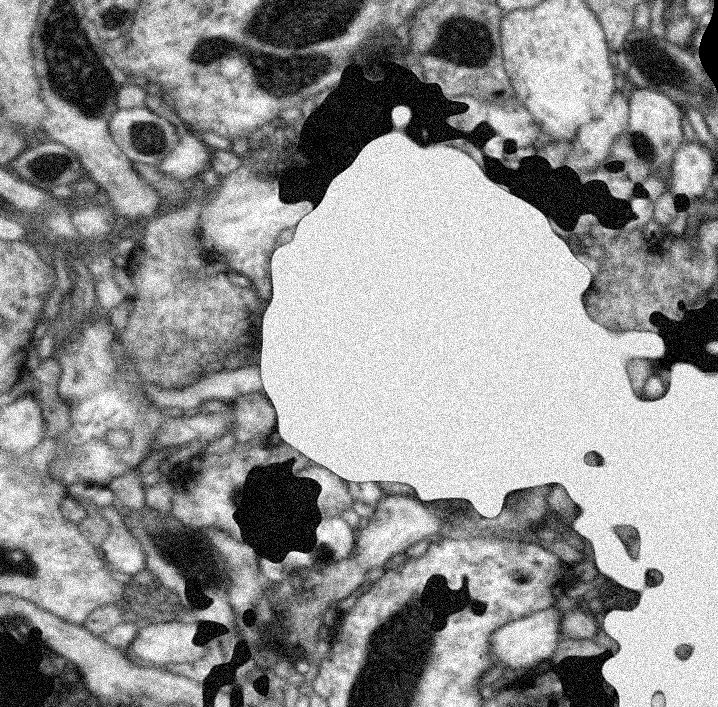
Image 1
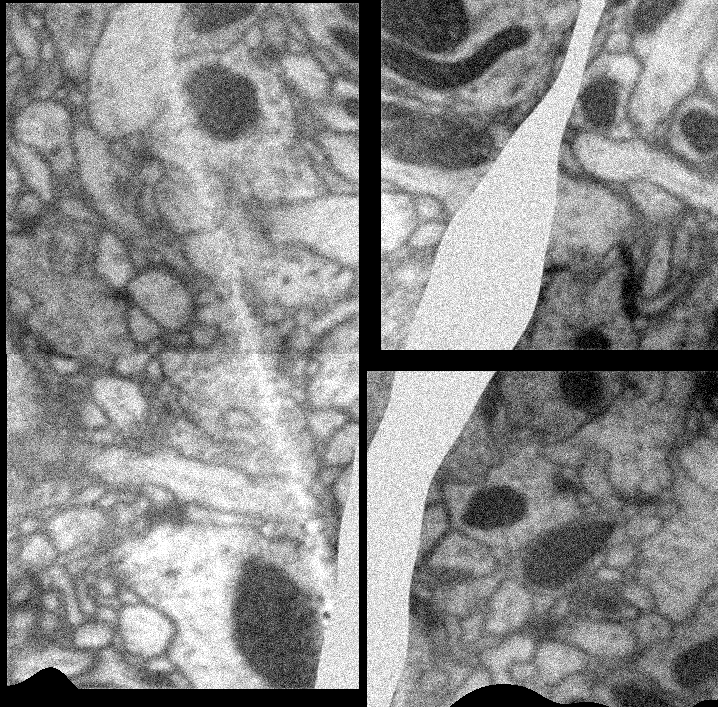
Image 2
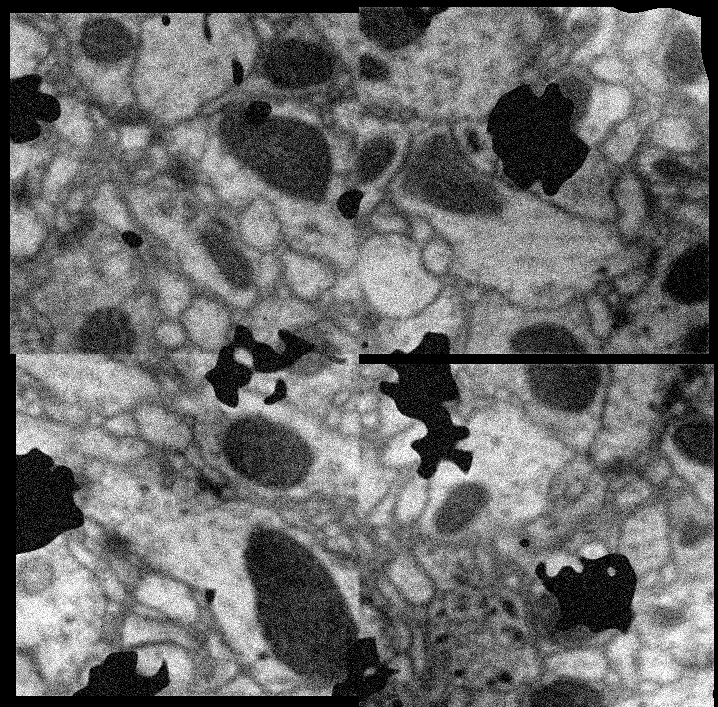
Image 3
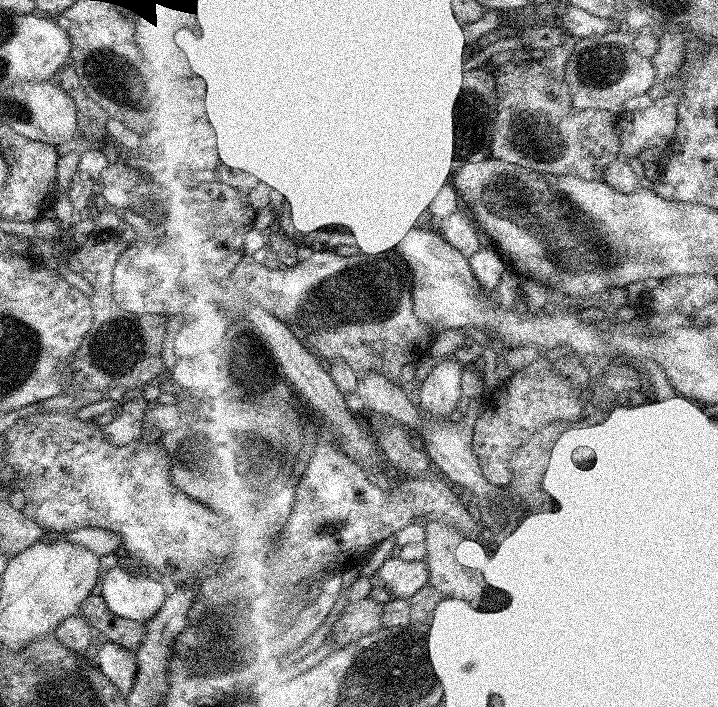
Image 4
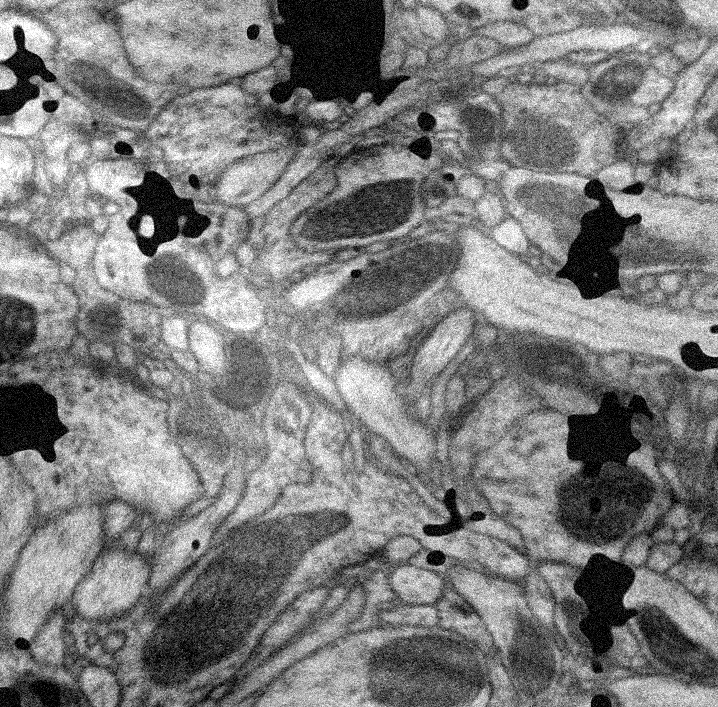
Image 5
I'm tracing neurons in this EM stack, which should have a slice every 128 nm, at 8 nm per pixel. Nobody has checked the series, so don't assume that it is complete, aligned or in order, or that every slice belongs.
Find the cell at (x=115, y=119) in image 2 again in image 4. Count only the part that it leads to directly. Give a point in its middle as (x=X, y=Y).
(x=187, y=21)

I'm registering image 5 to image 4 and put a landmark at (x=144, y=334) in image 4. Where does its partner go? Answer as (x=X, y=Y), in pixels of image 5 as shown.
(x=132, y=311)

